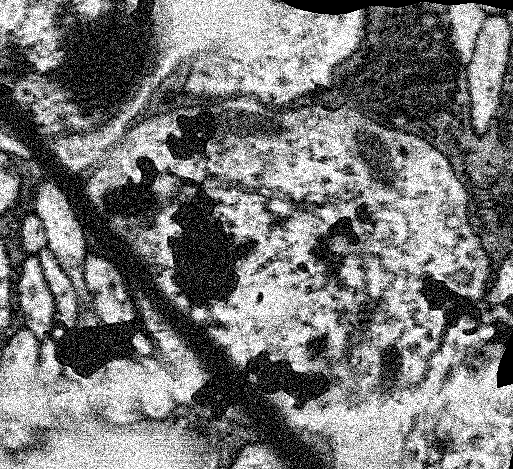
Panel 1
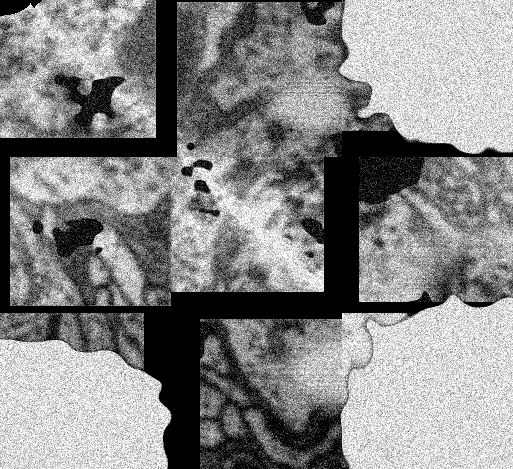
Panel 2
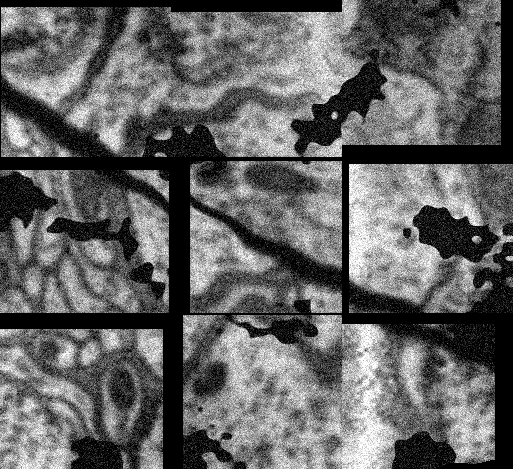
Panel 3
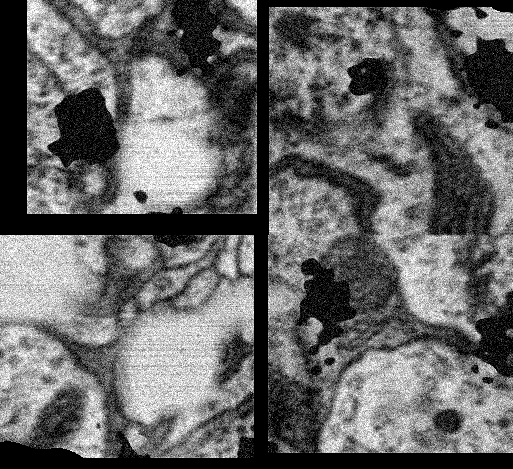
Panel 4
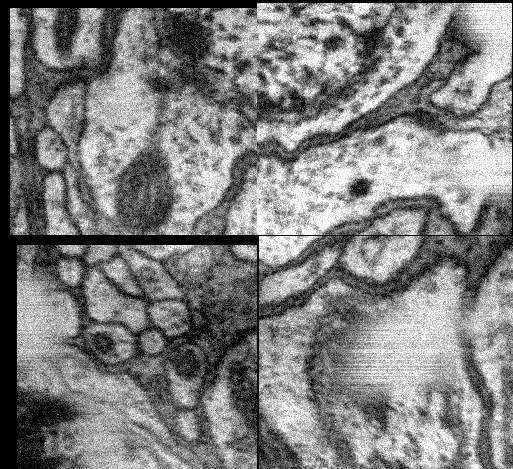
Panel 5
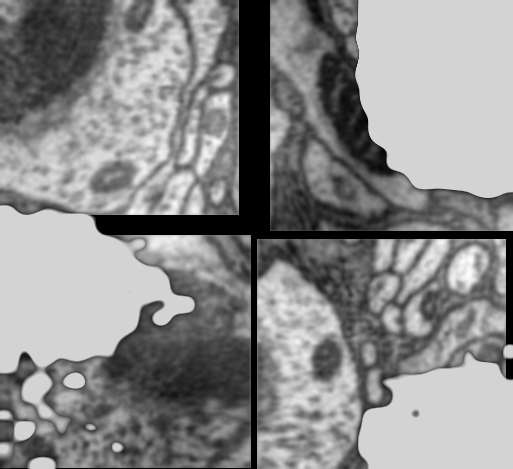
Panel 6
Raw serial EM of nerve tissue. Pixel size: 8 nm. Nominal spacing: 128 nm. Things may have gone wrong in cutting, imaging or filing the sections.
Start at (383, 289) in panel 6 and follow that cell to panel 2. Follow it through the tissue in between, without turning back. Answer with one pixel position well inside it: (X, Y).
(236, 430)

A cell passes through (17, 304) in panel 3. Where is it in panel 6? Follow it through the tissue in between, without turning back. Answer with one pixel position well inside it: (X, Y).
(466, 268)

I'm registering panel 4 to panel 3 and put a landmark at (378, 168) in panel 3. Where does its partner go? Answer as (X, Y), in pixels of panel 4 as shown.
(397, 407)

